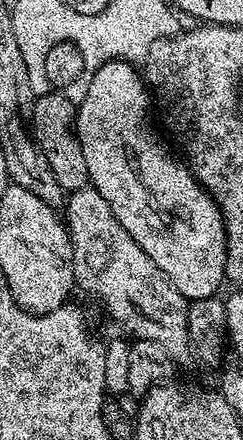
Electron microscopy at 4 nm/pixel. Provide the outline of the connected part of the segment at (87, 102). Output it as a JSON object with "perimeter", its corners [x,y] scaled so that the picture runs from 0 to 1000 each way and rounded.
{"perimeter":[[[502,134],[420,143],[370,164],[366,202],[321,227],[309,257],[309,300],[333,320],[333,348],[350,348],[350,375],[366,375],[366,416],[449,457],[465,493],[498,502],[514,530],[613,575],[630,602],[679,620],[679,630],[774,684],[864,680],[914,643],[926,643],[926,566],[934,532],[918,486],[881,448],[802,409],[765,368],[716,361],[654,327],[646,309],[605,282],[613,200],[593,173],[551,150]]]}

